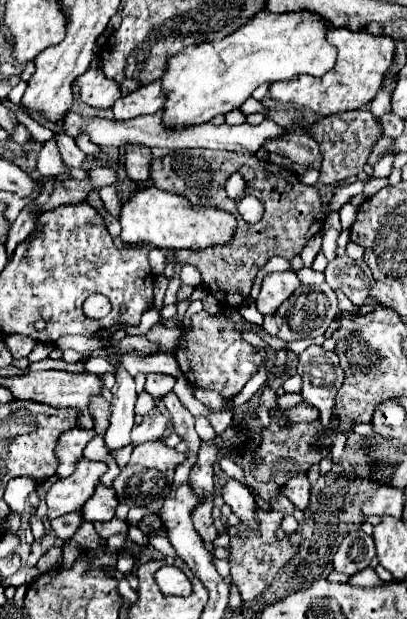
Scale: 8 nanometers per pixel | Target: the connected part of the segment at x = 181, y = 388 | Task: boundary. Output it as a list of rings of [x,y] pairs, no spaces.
[[[183,374],[176,378],[173,391],[178,395],[182,404],[192,413],[194,417],[200,415],[200,402],[194,397],[192,386]]]

